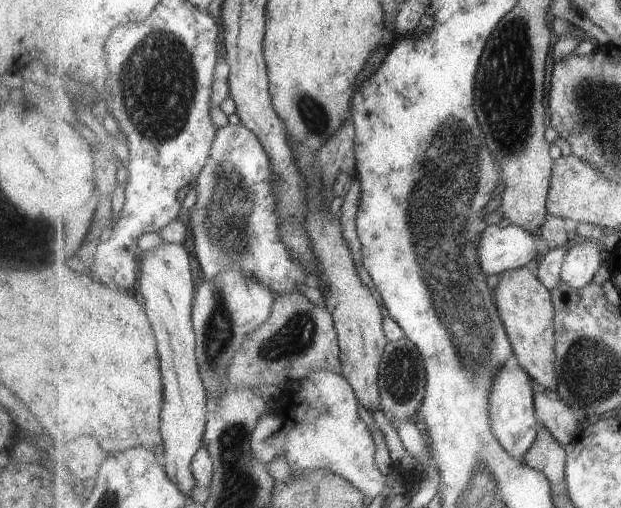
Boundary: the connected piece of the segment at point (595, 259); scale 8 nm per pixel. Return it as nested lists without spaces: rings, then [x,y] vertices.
[[[577,238],[563,257],[561,281],[570,287],[584,288],[592,284],[598,269],[603,267],[602,247],[594,241]]]

